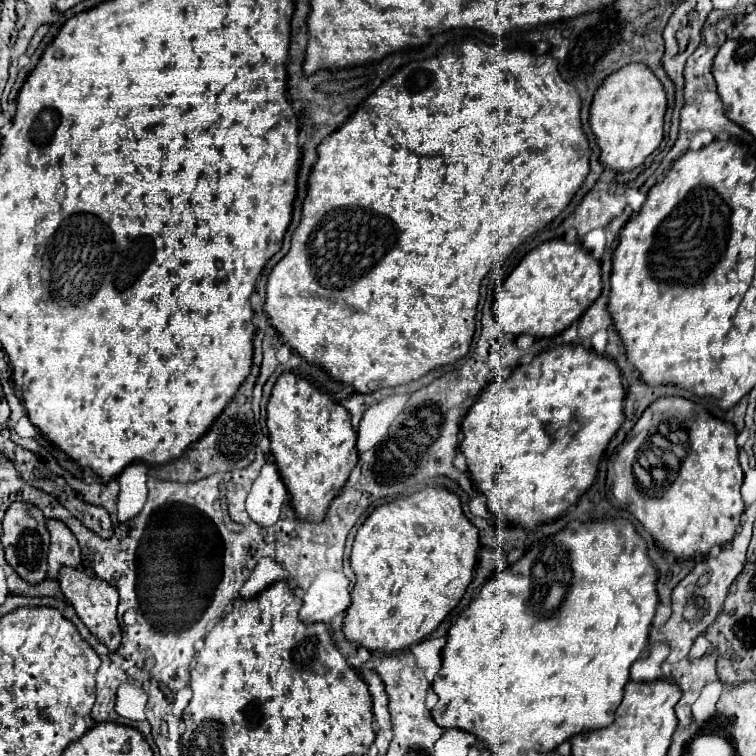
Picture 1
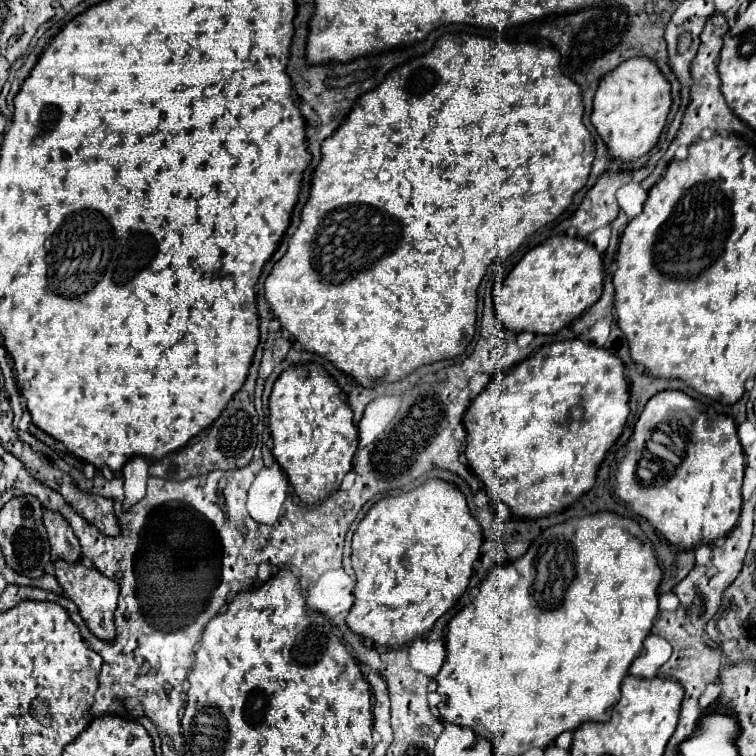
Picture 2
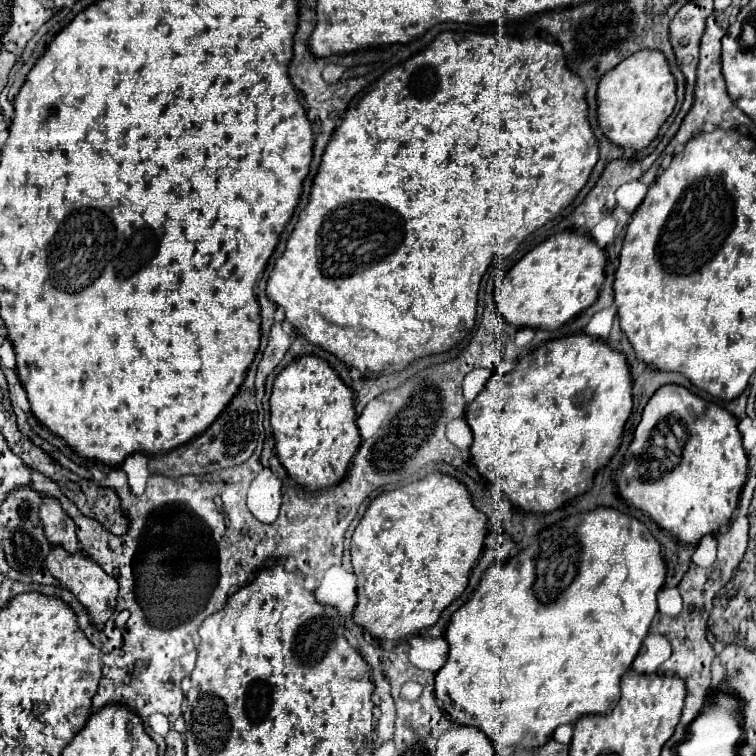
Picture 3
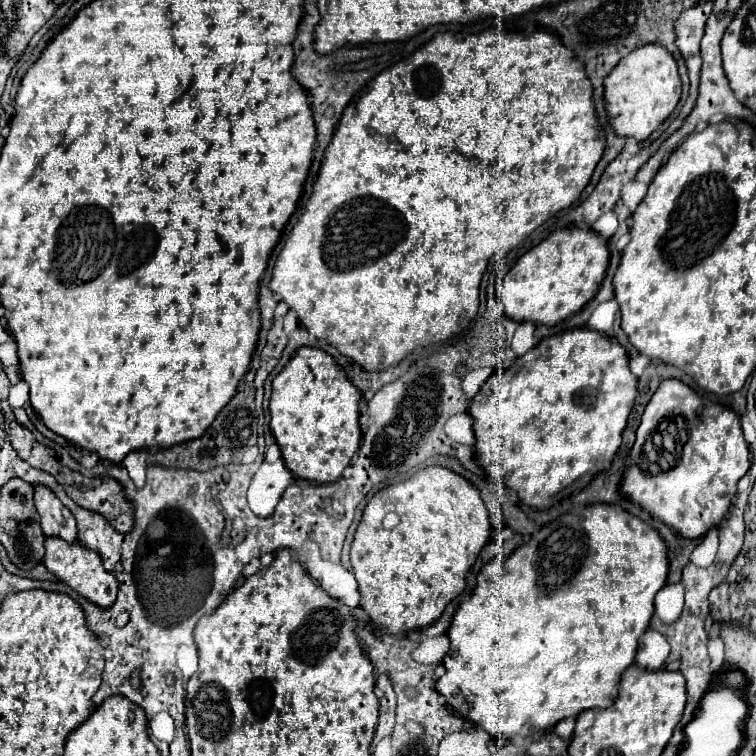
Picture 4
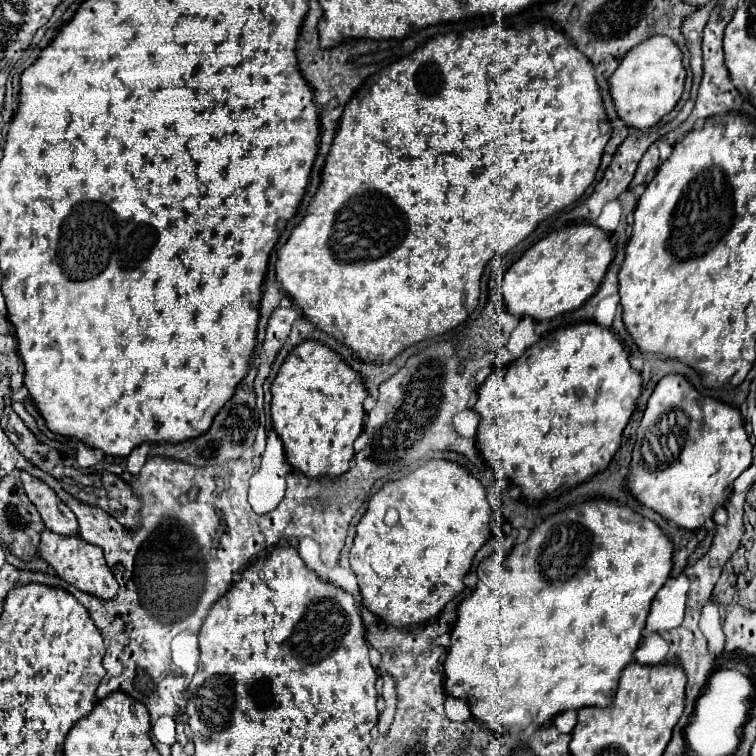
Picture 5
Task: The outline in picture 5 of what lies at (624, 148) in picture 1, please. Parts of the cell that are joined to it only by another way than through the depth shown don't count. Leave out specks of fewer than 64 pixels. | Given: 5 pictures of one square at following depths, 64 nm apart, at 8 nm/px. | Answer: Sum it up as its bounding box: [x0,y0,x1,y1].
[610,34,686,130]

